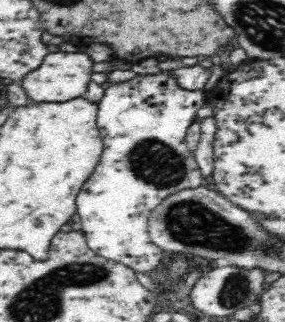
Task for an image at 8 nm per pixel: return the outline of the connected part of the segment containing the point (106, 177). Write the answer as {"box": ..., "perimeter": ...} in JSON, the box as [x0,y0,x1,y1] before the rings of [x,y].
{"box":[76,72,208,273],"perimeter":[[[171,72],[137,75],[127,82],[113,83],[105,90],[105,95],[98,103],[96,120],[104,149],[95,172],[83,183],[76,202],[81,231],[93,252],[126,264],[136,272],[150,273],[161,264],[164,250],[153,244],[148,220],[151,212],[175,191],[185,187],[197,188],[203,184],[198,162],[192,151],[184,145],[189,126],[195,121],[197,111],[204,106],[208,97],[203,90],[181,89],[171,77]]]}

